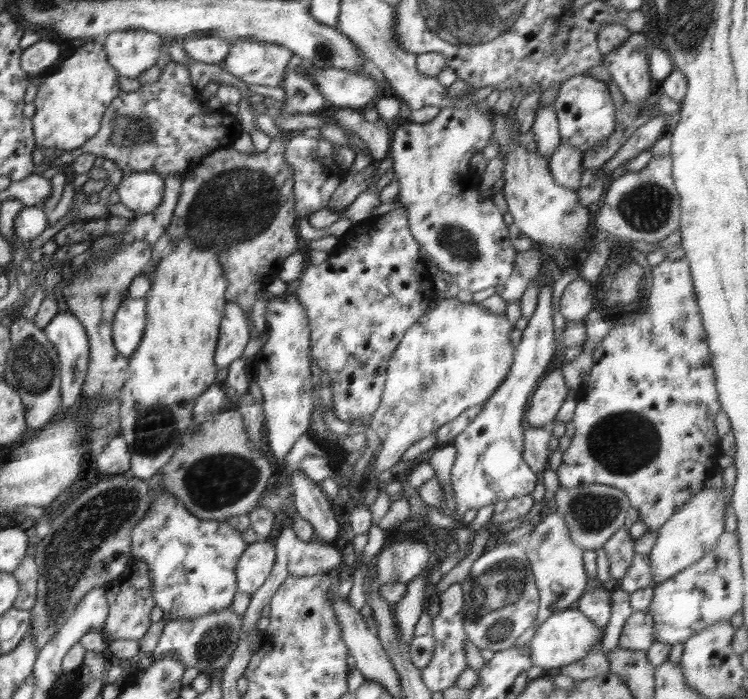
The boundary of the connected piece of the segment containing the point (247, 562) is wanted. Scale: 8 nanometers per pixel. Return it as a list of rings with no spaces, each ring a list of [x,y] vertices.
[[[267,540],[249,544],[236,565],[237,590],[253,595],[272,572],[275,555],[275,546]]]

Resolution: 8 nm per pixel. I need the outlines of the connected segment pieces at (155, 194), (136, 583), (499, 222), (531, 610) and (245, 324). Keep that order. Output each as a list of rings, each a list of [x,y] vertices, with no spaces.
[[[133,172],[122,177],[117,192],[126,209],[146,214],[154,211],[164,197],[163,176],[155,172]]]
[[[131,561],[126,570],[112,583],[106,584],[106,598],[109,604],[109,613],[101,630],[110,640],[140,640],[150,628],[150,612],[155,606],[150,587],[150,569],[146,561]]]
[[[450,107],[442,109],[434,119],[426,123],[412,123],[405,122],[401,126],[398,126],[391,137],[391,143],[389,148],[389,154],[393,162],[394,178],[399,182],[400,190],[398,203],[406,210],[408,214],[409,231],[411,232],[414,240],[417,241],[419,248],[426,250],[428,256],[432,258],[431,267],[434,271],[444,271],[446,274],[450,274],[450,278],[453,282],[456,282],[456,286],[462,290],[470,290],[470,292],[478,292],[478,290],[486,290],[490,286],[497,287],[502,285],[503,282],[508,280],[511,272],[514,268],[514,258],[517,255],[516,249],[512,246],[510,238],[508,236],[508,225],[504,223],[503,215],[500,210],[492,202],[491,198],[482,196],[482,193],[478,191],[478,187],[470,188],[470,158],[476,154],[477,151],[482,149],[490,142],[492,134],[494,134],[494,123],[492,123],[492,117],[488,111],[484,109],[478,109],[478,107],[468,107],[466,109],[460,109],[458,107]]]
[[[520,542],[490,545],[474,561],[468,576],[461,582],[464,630],[468,641],[480,650],[506,650],[527,628],[533,626],[539,609],[539,592],[530,566]]]
[[[227,302],[220,323],[216,353],[214,353],[214,364],[218,370],[228,368],[236,358],[242,357],[251,329],[252,326],[244,316],[240,304]]]

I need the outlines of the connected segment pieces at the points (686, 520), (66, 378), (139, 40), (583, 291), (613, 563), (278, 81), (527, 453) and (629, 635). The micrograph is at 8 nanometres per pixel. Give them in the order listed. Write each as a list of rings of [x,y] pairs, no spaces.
[[[704,489],[695,494],[683,504],[667,521],[657,530],[658,539],[650,553],[646,556],[650,562],[652,581],[654,587],[671,576],[676,576],[682,569],[701,560],[724,533],[724,515],[726,505],[731,501],[730,493],[717,489]]]
[[[59,312],[43,328],[48,342],[51,342],[59,356],[59,372],[61,375],[61,405],[66,409],[74,405],[79,400],[82,392],[82,383],[88,371],[88,361],[90,361],[89,338],[84,326],[77,316],[70,312]]]
[[[116,30],[106,34],[102,39],[104,51],[108,56],[108,63],[119,73],[126,78],[138,79],[140,74],[152,68],[157,64],[158,58],[162,49],[162,36],[155,32],[147,30]]]
[[[581,276],[571,281],[560,296],[560,314],[567,321],[582,321],[593,310],[593,288]]]
[[[622,526],[613,536],[604,544],[606,558],[609,562],[610,576],[621,580],[626,574],[630,563],[632,563],[635,540],[630,537],[629,529]]]
[[[257,40],[231,42],[224,68],[246,84],[282,87],[284,70],[293,52],[274,44]]]
[[[529,427],[523,433],[523,457],[531,470],[545,473],[552,455],[548,443],[553,438],[549,427]]]
[[[634,611],[624,623],[618,646],[647,651],[655,640],[652,615],[647,611]]]

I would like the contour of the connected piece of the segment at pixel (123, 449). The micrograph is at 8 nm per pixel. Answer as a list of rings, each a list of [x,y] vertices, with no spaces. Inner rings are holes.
[[[115,437],[102,452],[96,457],[98,472],[104,472],[106,476],[122,475],[131,469],[130,451],[127,443],[121,437]]]

